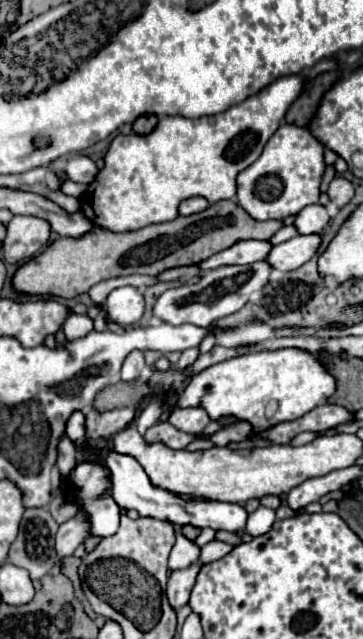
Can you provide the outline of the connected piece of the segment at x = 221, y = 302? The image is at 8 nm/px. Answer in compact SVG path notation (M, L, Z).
M259 260L247 266L219 266L213 270L207 270L197 284L187 282L179 288L171 288L163 292L153 312L157 318L175 326L185 324L185 322L195 324L195 326L211 326L215 320L243 308L251 300L253 292L261 292L265 284L269 282L271 272L273 268L271 264L267 264L267 260Z

